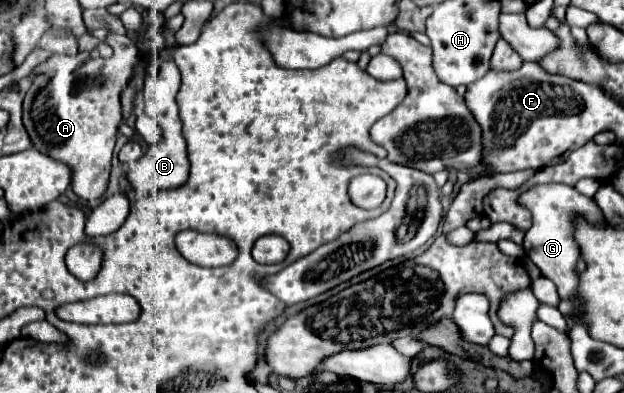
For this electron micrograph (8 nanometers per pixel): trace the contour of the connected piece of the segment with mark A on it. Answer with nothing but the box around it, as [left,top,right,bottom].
[24,35,140,201]

